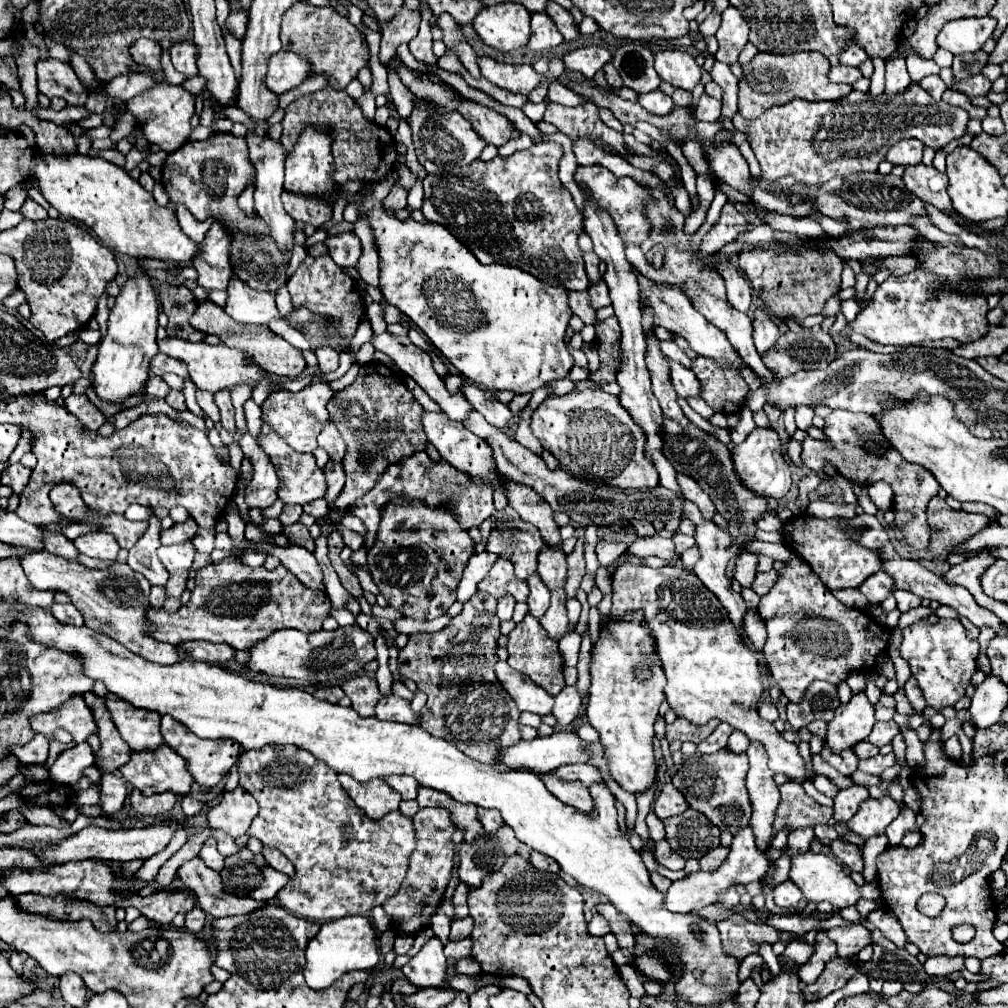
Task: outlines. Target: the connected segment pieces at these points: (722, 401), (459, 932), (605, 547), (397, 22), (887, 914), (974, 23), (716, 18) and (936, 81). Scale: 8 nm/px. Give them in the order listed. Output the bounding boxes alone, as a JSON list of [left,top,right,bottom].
[[692,356,750,414],[450,918,472,940],[596,540,626,566],[380,4,420,62],[868,910,906,948],[936,16,996,54],[700,12,720,36],[920,76,948,100]]

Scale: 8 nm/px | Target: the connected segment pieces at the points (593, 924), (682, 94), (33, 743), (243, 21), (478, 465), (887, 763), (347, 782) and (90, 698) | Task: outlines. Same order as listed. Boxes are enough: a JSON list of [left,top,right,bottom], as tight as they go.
[[588,916,610,936],[660,82,692,106],[11,733,49,763],[228,10,248,40],[422,412,500,488],[858,752,896,774],[338,774,402,820],[84,692,130,772]]

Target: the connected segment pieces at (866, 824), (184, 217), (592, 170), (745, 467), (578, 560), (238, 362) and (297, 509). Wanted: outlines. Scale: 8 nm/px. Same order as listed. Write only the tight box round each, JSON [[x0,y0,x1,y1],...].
[[848,794,900,838],[176,206,212,244],[574,166,648,244],[732,428,792,498],[568,536,586,598],[158,338,262,392],[278,506,302,526]]

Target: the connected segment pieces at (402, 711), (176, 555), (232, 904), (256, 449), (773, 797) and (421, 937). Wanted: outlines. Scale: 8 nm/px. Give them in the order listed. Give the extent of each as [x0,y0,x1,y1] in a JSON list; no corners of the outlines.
[[376,694,418,724],[158,542,196,598],[178,858,264,918],[240,432,280,508],[746,740,780,852],[408,928,434,958]]

